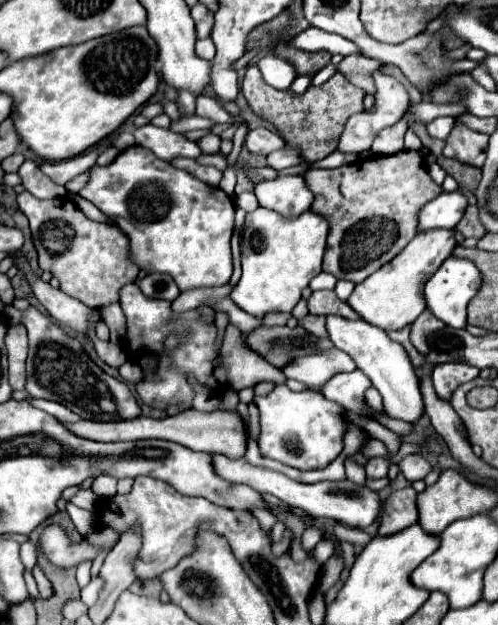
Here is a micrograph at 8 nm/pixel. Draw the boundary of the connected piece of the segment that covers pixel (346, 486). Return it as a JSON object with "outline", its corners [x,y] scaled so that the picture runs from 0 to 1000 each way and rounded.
{"outline":[[[428,728],[428,744],[436,750],[436,760],[444,760],[456,770],[504,776],[516,789],[524,789],[524,792],[544,789],[544,792],[560,795],[564,802],[572,802],[576,808],[588,808],[588,811],[616,818],[624,827],[665,827],[665,830],[677,830],[681,837],[693,837],[693,840],[713,843],[713,846],[733,846],[737,840],[745,840],[757,830],[761,814],[765,814],[765,802],[761,802],[757,789],[741,786],[737,779],[721,779],[697,766],[693,770],[645,770],[645,773],[612,776],[612,773],[596,773],[596,770],[572,763],[568,757],[508,747],[508,744],[492,741],[492,734],[464,738],[452,728]]]}

